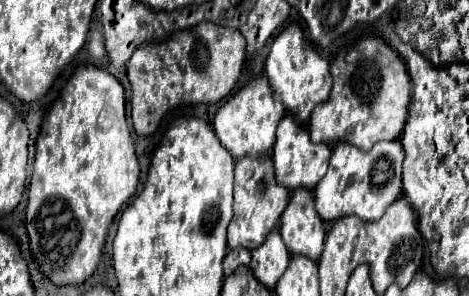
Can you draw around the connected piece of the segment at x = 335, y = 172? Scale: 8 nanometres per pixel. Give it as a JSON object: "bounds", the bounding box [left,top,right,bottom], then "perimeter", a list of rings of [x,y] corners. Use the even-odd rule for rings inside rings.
{"bounds":[315,141,403,221],"perimeter":[[[381,141],[371,151],[361,151],[351,143],[337,143],[331,153],[329,171],[315,187],[315,211],[323,221],[337,221],[347,215],[355,215],[361,221],[377,221],[387,207],[401,199],[401,165],[403,165],[401,141]]]}

